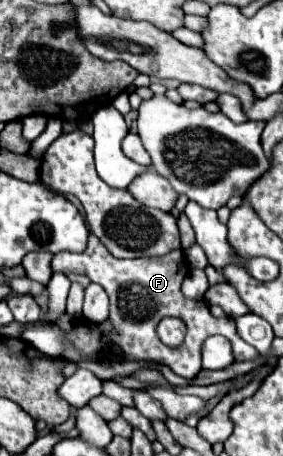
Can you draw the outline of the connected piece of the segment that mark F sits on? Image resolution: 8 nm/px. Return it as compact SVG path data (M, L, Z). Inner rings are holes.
M90 235L88 247L84 253L66 253L66 251L58 253L52 257L52 269L60 271L60 273L68 273L68 271L80 273L80 275L86 275L90 281L102 285L110 297L110 317L104 325L74 323L74 329L70 333L64 333L58 327L54 327L54 333L52 333L52 325L28 329L22 335L22 339L28 341L30 345L38 347L40 351L46 351L46 355L62 355L60 337L64 335L84 355L100 355L102 359L106 359L110 345L118 345L130 357L156 359L156 361L166 363L174 373L178 373L182 377L194 377L200 371L204 341L212 335L224 335L232 343L234 361L250 361L250 359L258 357L258 351L252 345L248 345L244 339L238 337L236 325L230 317L216 319L210 315L208 305L204 301L184 299L184 295L180 293L180 285L188 273L188 267L184 263L184 253L180 249L170 251L164 257L118 259L98 241L96 235ZM162 317L180 317L186 323L188 333L186 333L182 347L170 349L164 343L160 343L160 339L154 333L154 327L158 325L158 319L162 319Z

